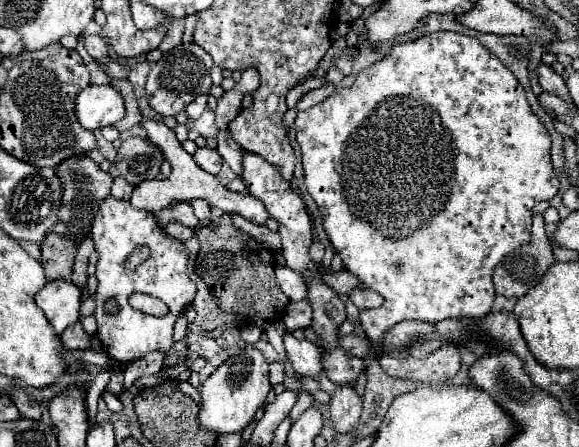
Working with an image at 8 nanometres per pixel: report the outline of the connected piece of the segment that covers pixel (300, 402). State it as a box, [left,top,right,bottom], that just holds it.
[289,392,313,423]

